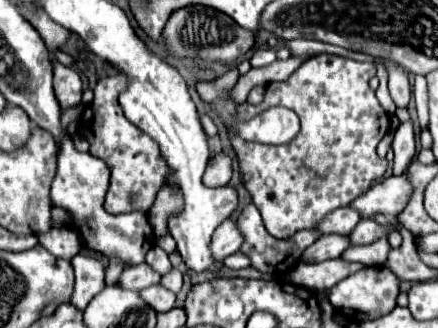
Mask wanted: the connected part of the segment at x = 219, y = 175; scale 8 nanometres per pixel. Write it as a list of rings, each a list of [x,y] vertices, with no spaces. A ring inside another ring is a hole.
[[[221,152],[207,162],[203,184],[209,188],[217,188],[217,186],[227,186],[229,180],[231,180],[231,158]]]

